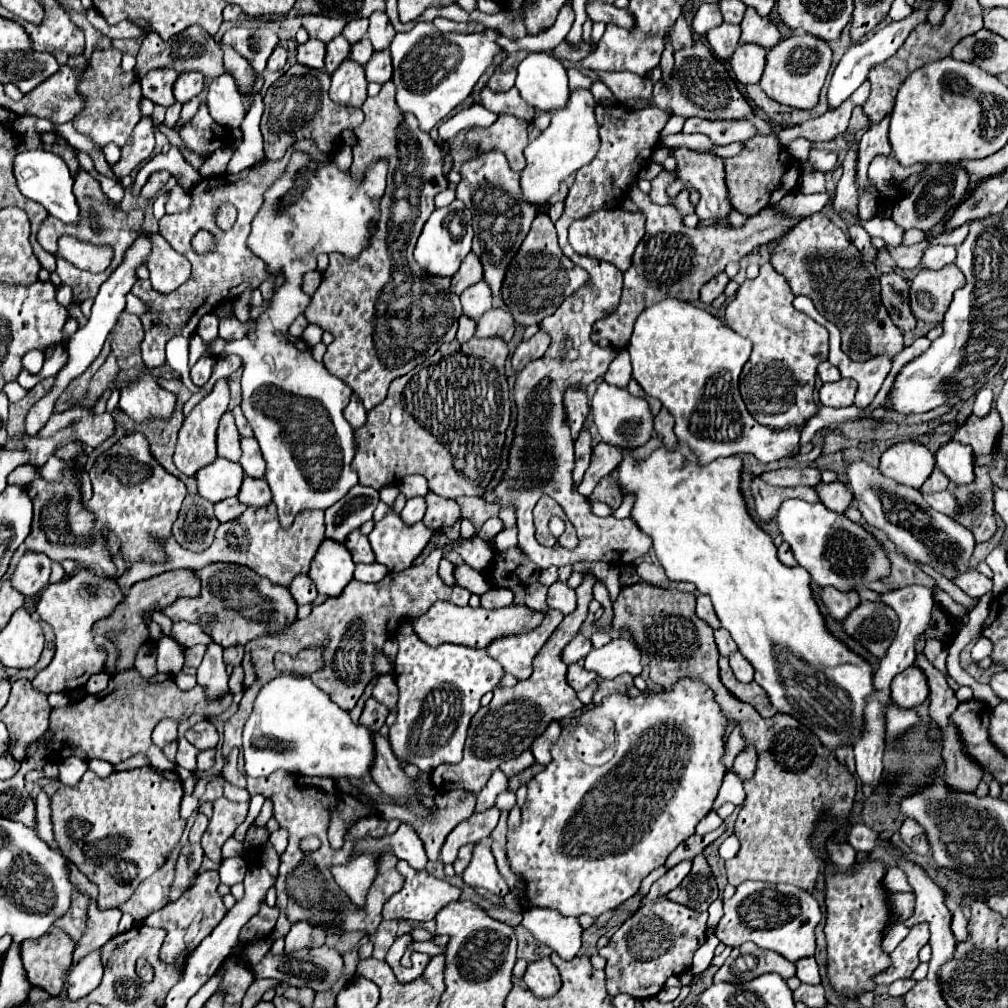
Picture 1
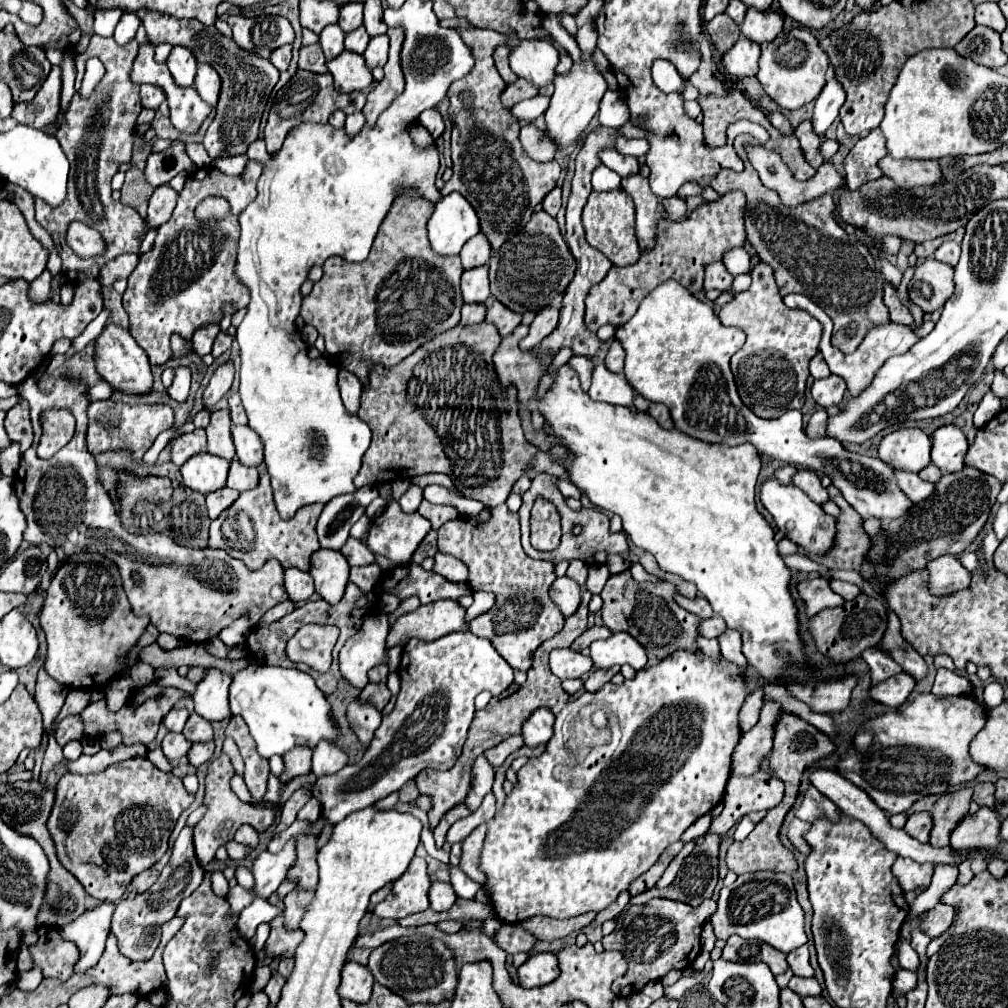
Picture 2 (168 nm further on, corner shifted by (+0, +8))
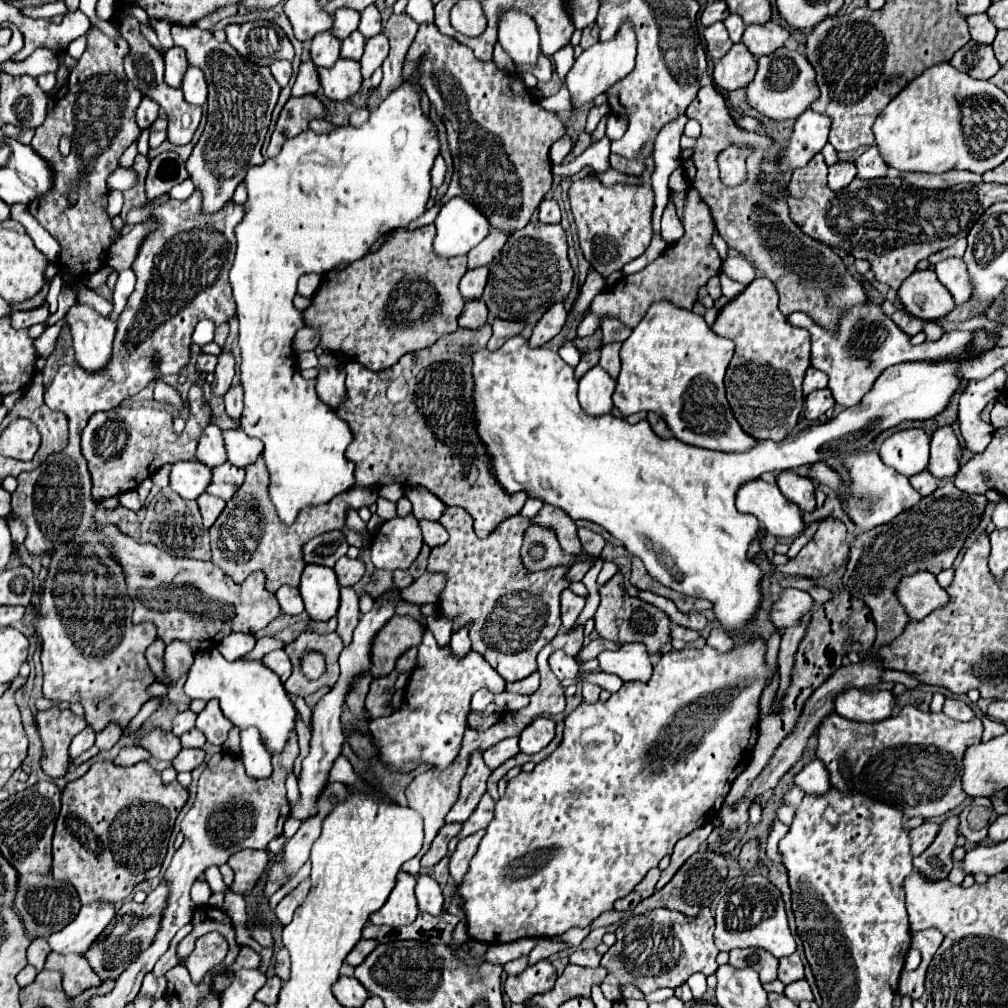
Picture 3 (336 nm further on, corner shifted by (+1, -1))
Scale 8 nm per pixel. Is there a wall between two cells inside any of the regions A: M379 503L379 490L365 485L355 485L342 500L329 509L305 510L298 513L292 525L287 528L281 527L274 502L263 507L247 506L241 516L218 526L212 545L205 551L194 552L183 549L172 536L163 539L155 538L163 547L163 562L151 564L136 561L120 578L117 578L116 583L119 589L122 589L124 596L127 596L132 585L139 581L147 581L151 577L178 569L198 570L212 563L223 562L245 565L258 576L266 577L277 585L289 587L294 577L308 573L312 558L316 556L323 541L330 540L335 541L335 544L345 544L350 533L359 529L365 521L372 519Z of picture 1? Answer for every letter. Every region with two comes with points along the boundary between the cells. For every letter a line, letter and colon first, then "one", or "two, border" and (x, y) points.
A: two, border (325, 510), (323, 518), (325, 539)

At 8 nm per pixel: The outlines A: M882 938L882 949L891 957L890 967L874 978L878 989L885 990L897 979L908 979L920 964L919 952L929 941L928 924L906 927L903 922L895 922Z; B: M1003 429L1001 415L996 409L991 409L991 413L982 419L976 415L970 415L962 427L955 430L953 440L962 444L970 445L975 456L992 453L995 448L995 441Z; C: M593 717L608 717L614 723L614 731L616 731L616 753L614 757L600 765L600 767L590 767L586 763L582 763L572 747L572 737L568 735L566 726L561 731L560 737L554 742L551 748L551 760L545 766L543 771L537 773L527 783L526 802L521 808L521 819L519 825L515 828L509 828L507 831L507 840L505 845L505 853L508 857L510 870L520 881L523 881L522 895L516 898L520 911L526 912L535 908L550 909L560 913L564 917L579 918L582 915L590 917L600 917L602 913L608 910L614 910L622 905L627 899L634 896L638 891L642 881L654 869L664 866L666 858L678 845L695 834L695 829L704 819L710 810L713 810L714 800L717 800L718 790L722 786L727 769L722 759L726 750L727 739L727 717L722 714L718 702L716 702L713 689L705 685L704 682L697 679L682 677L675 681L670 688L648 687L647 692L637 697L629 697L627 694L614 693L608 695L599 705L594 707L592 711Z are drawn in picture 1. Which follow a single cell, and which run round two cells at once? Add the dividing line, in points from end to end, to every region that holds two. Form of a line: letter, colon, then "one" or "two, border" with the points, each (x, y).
A: two, border (913, 927), (901, 941), (889, 954)
B: one
C: one

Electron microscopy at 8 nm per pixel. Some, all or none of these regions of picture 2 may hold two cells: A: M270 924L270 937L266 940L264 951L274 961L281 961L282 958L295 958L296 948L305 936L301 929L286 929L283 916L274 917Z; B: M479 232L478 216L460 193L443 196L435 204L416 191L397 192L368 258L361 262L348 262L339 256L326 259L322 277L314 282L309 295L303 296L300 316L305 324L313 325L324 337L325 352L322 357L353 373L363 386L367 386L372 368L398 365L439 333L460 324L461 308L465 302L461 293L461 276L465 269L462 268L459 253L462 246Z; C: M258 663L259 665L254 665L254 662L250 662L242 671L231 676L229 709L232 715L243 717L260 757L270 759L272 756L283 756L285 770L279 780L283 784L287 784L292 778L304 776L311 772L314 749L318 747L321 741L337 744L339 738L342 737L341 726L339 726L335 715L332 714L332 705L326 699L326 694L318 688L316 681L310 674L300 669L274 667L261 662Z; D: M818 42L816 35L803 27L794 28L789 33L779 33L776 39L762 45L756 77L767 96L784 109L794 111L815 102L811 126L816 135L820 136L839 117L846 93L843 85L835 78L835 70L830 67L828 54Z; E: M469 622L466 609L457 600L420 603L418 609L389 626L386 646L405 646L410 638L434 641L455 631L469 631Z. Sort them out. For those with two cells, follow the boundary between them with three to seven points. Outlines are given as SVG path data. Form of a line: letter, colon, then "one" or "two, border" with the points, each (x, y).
A: one
B: two, border (435, 204), (426, 223), (426, 235), (429, 246), (441, 256), (458, 255)
C: two, border (312, 751), (307, 746), (296, 746), (283, 756)
D: two, border (830, 67), (826, 72), (825, 82), (815, 101)
E: one

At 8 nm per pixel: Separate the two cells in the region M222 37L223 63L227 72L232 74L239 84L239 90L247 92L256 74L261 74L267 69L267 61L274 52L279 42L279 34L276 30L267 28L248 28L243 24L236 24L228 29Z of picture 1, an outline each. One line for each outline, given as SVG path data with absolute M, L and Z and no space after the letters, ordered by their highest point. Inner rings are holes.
M236 24L228 29L222 37L222 45L232 46L241 57L248 60L254 72L261 74L267 69L267 61L279 42L276 30L267 28L248 28Z
M222 45L222 51L223 63L226 66L227 72L236 78L239 90L247 92L257 72L254 72L248 60L241 57L232 46Z

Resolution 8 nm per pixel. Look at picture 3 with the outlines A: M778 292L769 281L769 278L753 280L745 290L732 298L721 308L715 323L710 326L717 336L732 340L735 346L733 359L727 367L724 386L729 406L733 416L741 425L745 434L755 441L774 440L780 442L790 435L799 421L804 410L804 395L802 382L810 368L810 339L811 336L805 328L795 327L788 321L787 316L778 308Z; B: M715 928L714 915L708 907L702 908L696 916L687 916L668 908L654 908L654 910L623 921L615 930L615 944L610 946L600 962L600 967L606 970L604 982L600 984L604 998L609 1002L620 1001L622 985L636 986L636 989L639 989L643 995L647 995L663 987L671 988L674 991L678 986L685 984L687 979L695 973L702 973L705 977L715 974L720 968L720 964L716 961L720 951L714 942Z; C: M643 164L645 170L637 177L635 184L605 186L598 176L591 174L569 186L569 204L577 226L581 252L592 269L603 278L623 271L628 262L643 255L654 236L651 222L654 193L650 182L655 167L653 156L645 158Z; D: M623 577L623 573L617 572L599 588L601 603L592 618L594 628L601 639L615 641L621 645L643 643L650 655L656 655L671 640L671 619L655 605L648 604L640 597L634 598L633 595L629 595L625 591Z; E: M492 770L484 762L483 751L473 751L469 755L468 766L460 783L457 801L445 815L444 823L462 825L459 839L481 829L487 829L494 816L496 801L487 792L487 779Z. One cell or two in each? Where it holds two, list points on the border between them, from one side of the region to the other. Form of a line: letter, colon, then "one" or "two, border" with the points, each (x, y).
A: one
B: one
C: one
D: one
E: two, border (486, 790), (472, 812), (461, 824)

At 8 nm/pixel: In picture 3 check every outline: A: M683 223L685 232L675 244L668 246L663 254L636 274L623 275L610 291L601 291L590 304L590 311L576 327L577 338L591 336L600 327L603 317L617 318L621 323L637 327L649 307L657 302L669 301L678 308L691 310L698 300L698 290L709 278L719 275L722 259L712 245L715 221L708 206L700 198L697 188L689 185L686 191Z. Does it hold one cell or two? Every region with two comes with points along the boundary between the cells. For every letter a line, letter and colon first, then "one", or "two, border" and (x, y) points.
A: one

